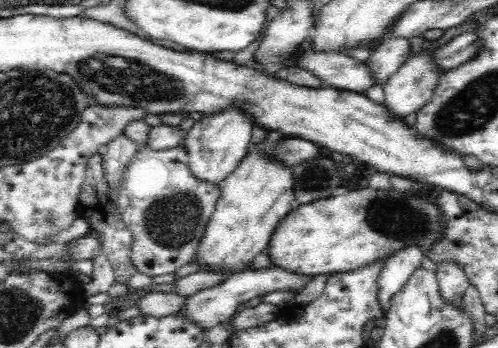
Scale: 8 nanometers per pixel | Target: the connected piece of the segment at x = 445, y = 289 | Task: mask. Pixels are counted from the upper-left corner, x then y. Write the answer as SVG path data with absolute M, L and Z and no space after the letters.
M440 262L438 264L437 283L440 291L440 298L443 302L454 302L456 307L460 307L462 296L469 282L466 273L457 267L453 262Z

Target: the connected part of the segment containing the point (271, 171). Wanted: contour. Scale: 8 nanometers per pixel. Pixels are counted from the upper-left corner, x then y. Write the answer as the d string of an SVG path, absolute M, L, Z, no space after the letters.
M268 130L267 137L259 143L249 143L247 154L240 160L235 170L220 183L220 200L207 223L206 234L200 242L199 253L195 256L195 263L202 267L204 272L215 272L221 270L226 276L244 272L251 269L252 260L261 252L268 250L269 242L275 233L279 222L284 216L294 209L294 178L292 178L292 167L287 163L279 162L274 154L270 153L271 148L282 141L286 134L280 134L276 130Z

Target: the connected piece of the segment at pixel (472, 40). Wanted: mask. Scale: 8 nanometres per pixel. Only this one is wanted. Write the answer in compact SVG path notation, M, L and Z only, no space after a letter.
M474 30L466 31L435 50L435 66L439 66L443 72L452 70L472 59L480 49L479 36Z

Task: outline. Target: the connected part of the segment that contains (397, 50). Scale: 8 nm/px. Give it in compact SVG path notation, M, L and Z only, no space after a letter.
M390 38L378 44L363 62L372 73L375 84L383 85L392 74L411 56L410 43L406 38Z

